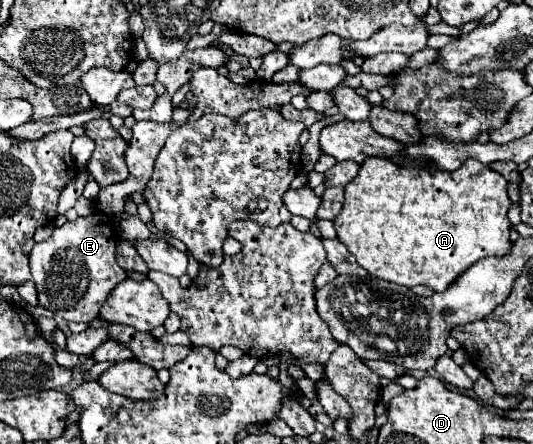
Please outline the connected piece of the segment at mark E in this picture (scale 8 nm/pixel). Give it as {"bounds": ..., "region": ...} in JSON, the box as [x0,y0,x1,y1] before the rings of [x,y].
{"bounds":[30,210,128,322],"region":[[[96,210],[74,222],[64,222],[48,240],[34,244],[30,252],[30,270],[38,290],[38,304],[42,308],[52,310],[68,322],[90,322],[98,316],[108,294],[116,284],[128,278],[128,274],[116,264],[116,222],[116,216]]]}

